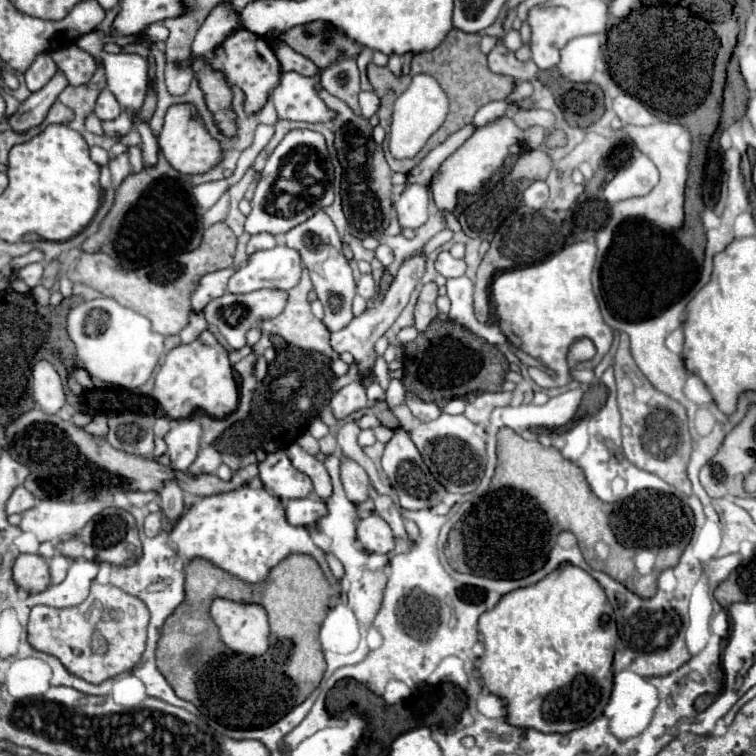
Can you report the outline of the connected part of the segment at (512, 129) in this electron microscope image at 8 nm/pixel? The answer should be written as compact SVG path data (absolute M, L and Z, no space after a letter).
M498 118L496 122L478 128L452 156L448 156L442 166L440 174L434 178L432 184L432 196L440 210L452 212L456 208L458 194L476 194L482 188L482 182L486 182L504 162L504 158L510 154L510 146L522 142L522 130L510 120L510 118Z

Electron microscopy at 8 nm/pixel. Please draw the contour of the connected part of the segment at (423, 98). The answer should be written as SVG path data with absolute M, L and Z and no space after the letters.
M418 74L412 78L412 84L408 90L401 94L394 103L392 114L392 125L389 134L389 149L394 158L414 158L424 142L442 126L444 118L448 114L448 98L440 84L428 76L428 74Z

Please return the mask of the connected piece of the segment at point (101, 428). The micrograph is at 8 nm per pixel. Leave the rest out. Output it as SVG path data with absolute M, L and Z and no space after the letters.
M96 416L84 430L90 432L90 434L94 434L94 436L106 436L106 432L108 432L106 416Z

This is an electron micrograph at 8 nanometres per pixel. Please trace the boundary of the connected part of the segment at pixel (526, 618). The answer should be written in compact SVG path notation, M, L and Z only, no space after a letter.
M562 564L540 582L502 596L492 610L480 616L478 630L484 642L478 672L488 692L506 702L506 722L510 726L534 728L544 734L566 734L602 716L612 692L612 658L618 636L608 598L588 572Z

